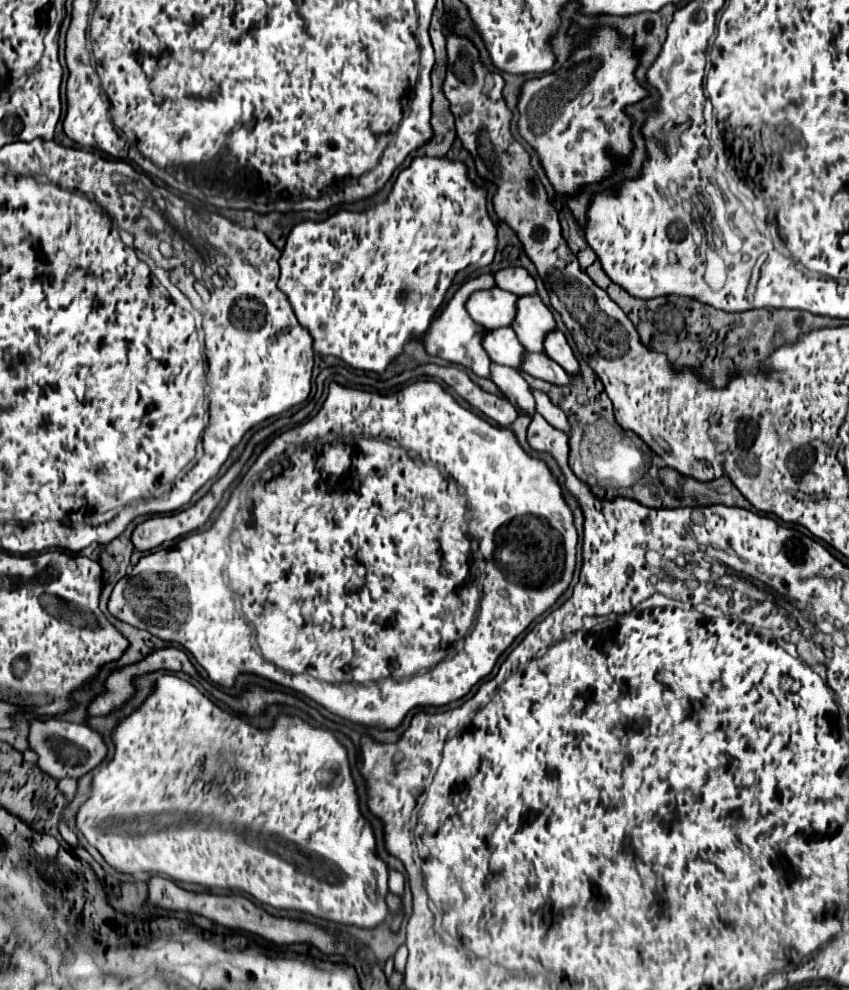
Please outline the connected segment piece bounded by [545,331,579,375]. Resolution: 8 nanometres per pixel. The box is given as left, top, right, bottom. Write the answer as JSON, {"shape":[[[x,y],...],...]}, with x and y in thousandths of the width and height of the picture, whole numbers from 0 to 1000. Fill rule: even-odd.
{"shape":[[[651,334],[651,336],[644,338],[644,342],[642,342],[642,355],[670,379],[682,379],[682,365],[680,365],[675,353],[670,351],[670,346],[668,346],[668,342],[665,342],[665,338],[661,334]]]}

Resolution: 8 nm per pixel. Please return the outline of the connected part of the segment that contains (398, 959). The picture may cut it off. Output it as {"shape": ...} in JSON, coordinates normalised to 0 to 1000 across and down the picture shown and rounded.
{"shape":[[[472,955],[463,967],[464,978],[472,984],[476,984],[479,967],[481,967],[481,960],[478,956]]]}

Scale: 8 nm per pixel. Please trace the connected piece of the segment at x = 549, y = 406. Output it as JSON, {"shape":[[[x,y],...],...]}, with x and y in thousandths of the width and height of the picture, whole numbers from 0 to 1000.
{"shape":[[[630,395],[630,405],[633,405],[633,415],[656,433],[670,437],[673,435],[673,427],[668,427],[668,419],[663,419],[663,415],[649,407],[649,403],[637,397],[637,395]]]}

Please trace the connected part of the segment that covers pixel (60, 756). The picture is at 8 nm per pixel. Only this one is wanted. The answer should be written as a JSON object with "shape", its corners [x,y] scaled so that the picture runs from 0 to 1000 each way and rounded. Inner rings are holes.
{"shape":[[[39,724],[34,728],[32,746],[34,746],[34,755],[46,763],[44,773],[65,787],[74,787],[74,785],[93,787],[102,779],[112,777],[126,763],[126,755],[117,740],[107,738],[102,732],[91,732],[67,724],[58,724],[58,726]]]}

